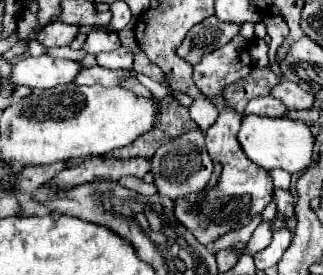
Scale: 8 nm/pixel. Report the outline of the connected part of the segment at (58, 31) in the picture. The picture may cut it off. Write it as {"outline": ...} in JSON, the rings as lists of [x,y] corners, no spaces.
{"outline":[[[55,21],[53,25],[41,29],[41,37],[37,37],[37,41],[41,41],[45,47],[65,47],[77,37],[77,33],[79,33],[77,25]]]}

